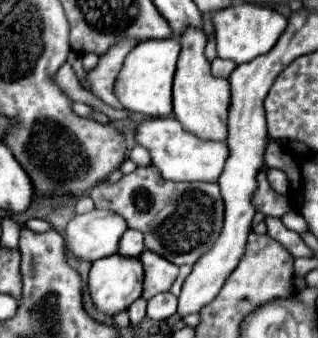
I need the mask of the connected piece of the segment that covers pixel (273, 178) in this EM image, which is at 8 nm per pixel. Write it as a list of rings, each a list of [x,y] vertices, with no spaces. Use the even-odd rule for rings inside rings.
[[[268,169],[268,181],[272,185],[272,189],[280,195],[288,195],[288,177],[284,171],[280,169]]]

